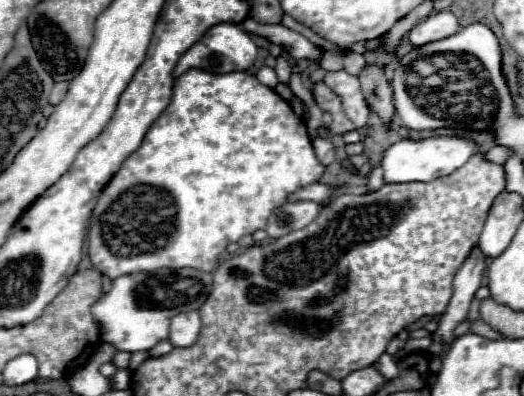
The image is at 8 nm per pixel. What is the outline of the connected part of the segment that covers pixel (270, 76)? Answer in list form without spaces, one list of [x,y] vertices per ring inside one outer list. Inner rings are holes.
[[[268,66],[260,68],[260,72],[256,74],[256,78],[258,78],[264,86],[270,86],[270,88],[276,86],[276,72],[274,72],[274,68],[268,68]]]

